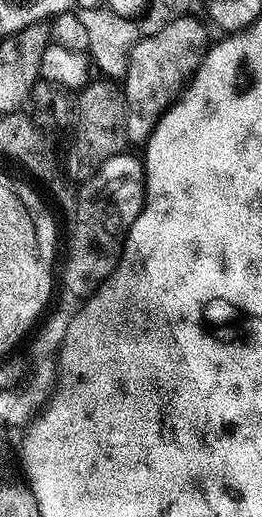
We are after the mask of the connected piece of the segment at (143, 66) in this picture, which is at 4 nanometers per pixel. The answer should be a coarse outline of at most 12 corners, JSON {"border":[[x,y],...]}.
{"border":[[176,17],[127,53],[125,135],[148,141],[211,44]]}

